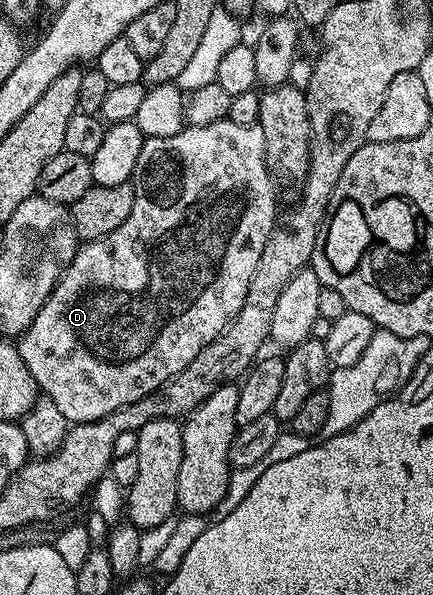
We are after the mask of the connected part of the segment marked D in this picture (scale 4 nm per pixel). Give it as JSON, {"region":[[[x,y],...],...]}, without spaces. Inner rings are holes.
{"region":[[[226,118],[214,121],[214,125],[185,126],[174,136],[145,138],[130,182],[134,189],[134,209],[130,209],[130,217],[126,217],[126,221],[122,221],[114,233],[85,242],[77,250],[76,256],[54,285],[50,297],[46,297],[42,309],[38,309],[38,317],[34,317],[34,321],[18,339],[20,356],[26,369],[30,369],[30,377],[34,377],[37,388],[48,395],[54,405],[58,405],[62,417],[66,417],[72,425],[98,421],[126,405],[134,405],[134,401],[142,401],[142,397],[154,394],[160,386],[182,373],[182,369],[186,369],[186,365],[190,365],[190,361],[194,361],[194,357],[198,357],[206,345],[214,342],[238,317],[246,301],[250,281],[254,281],[258,257],[262,257],[262,249],[266,249],[266,241],[278,222],[278,187],[266,165],[266,145],[259,125],[234,125],[234,121]]]}

